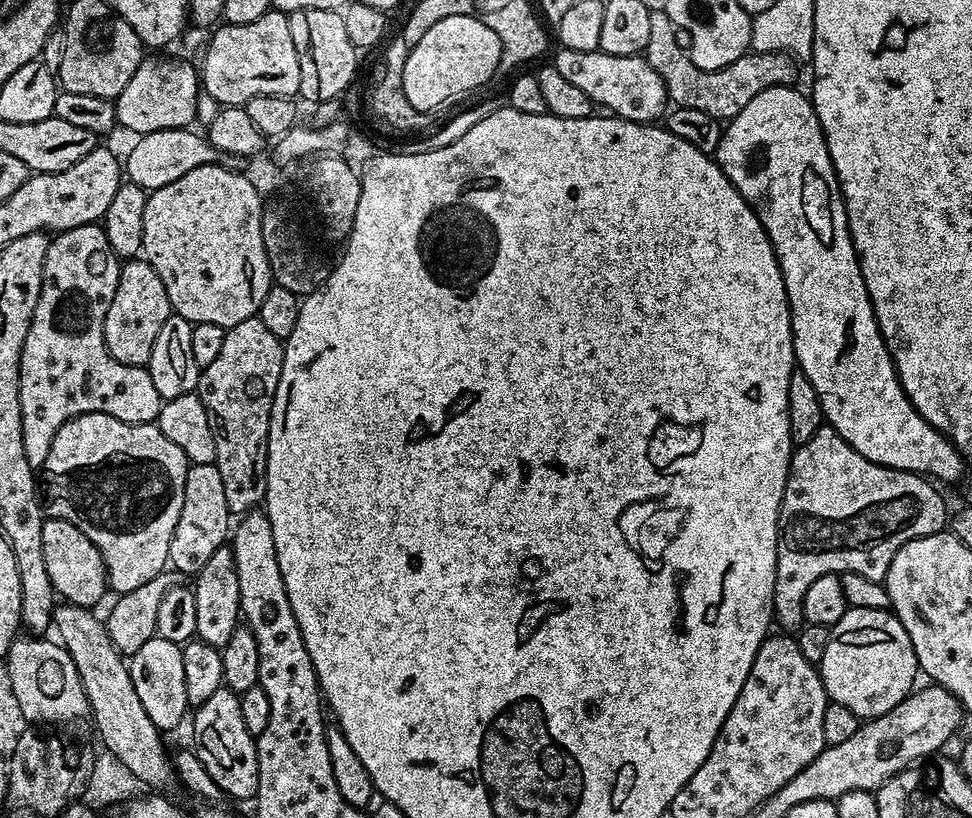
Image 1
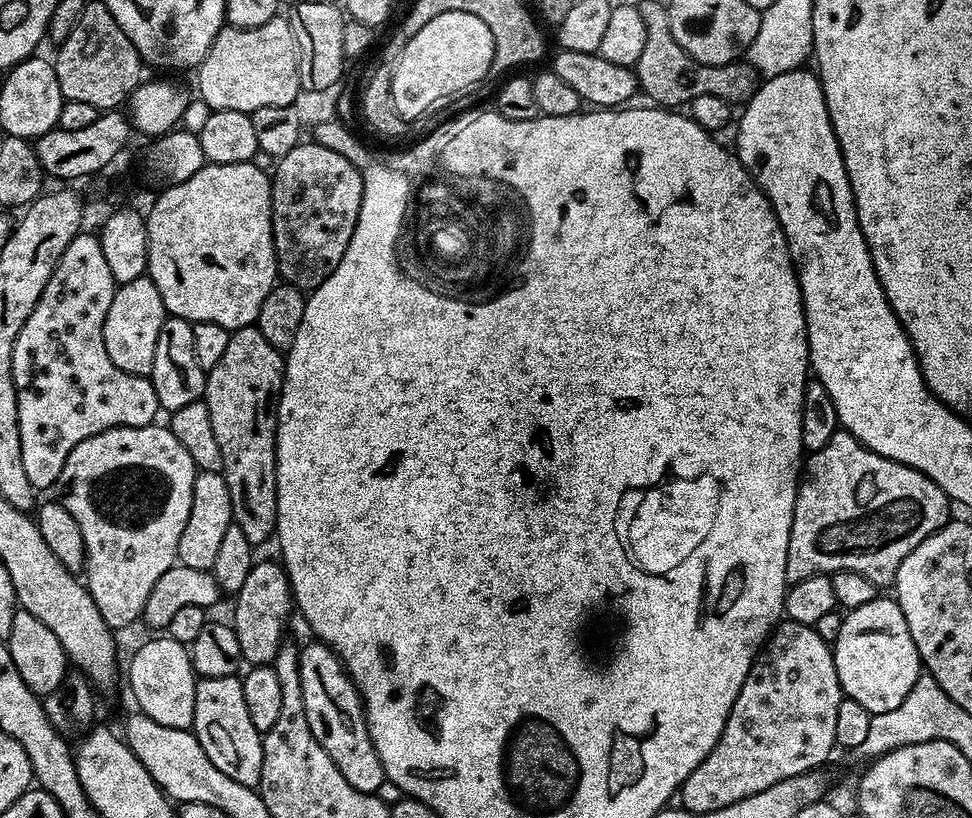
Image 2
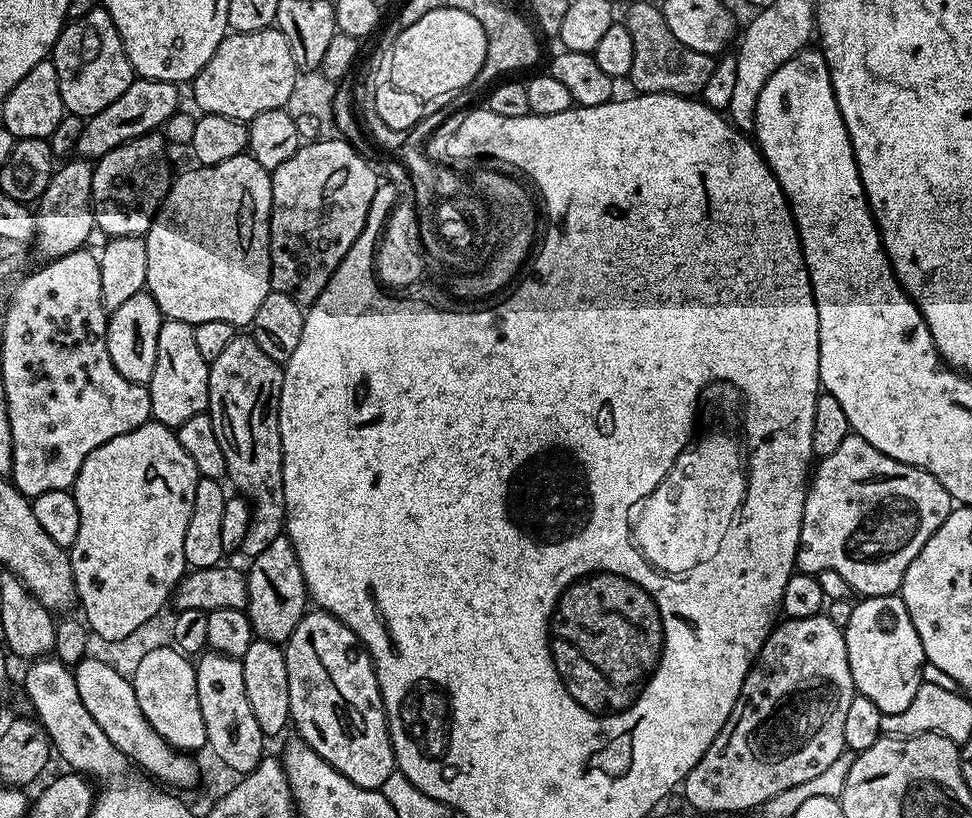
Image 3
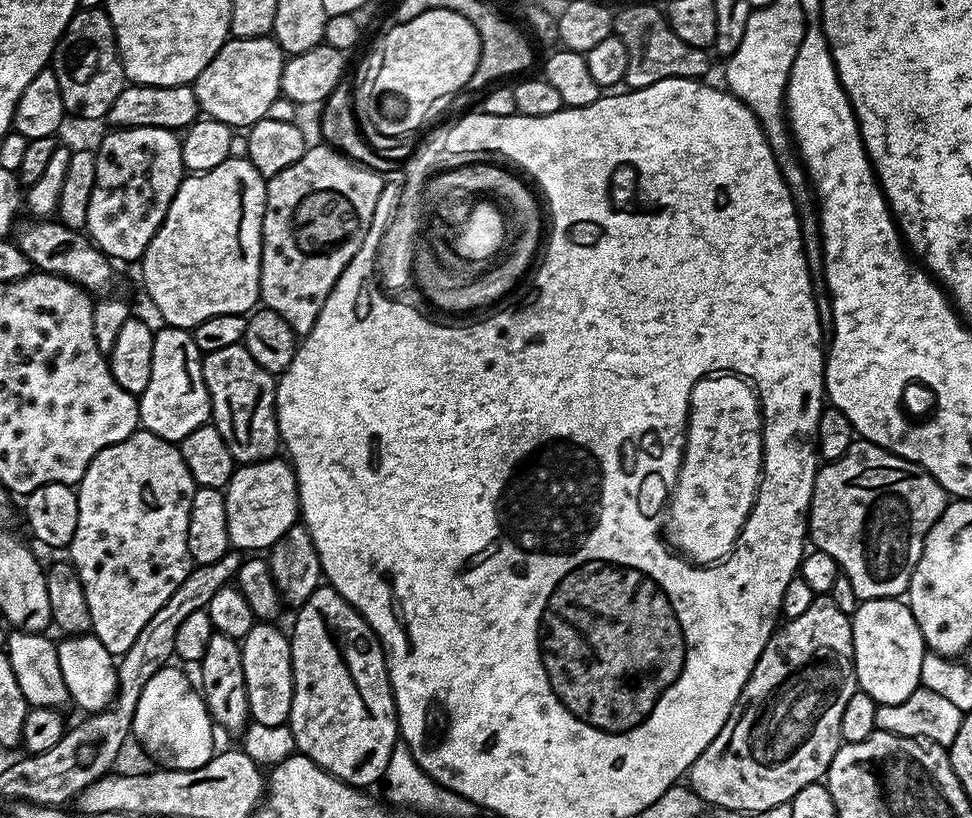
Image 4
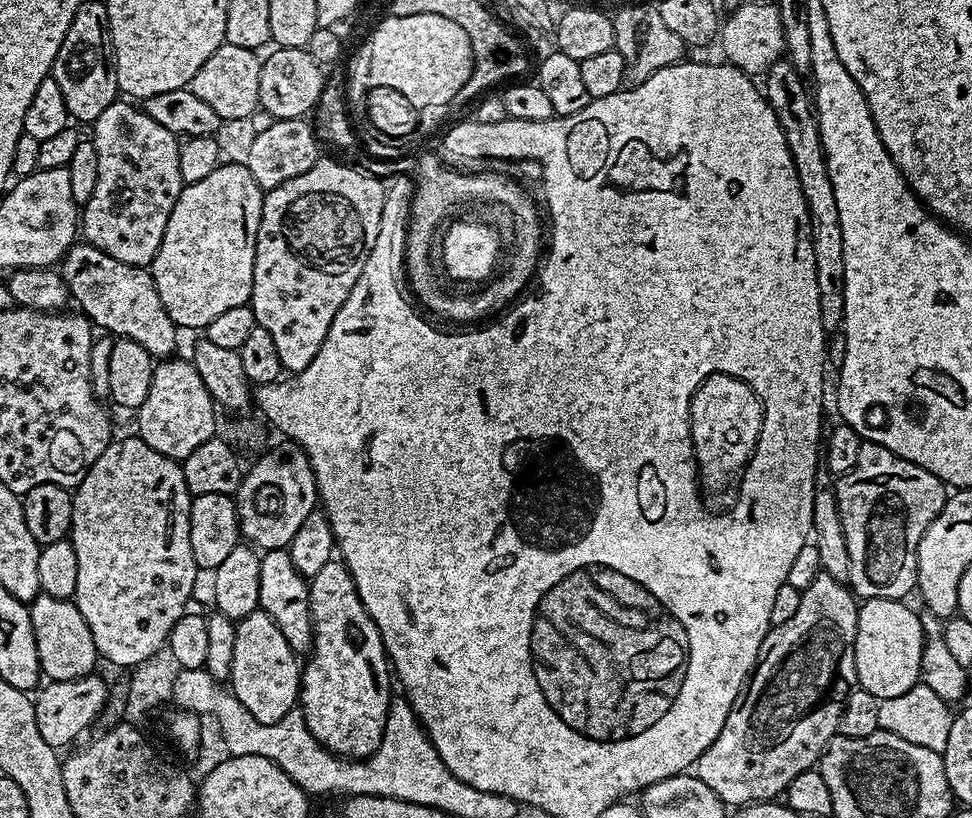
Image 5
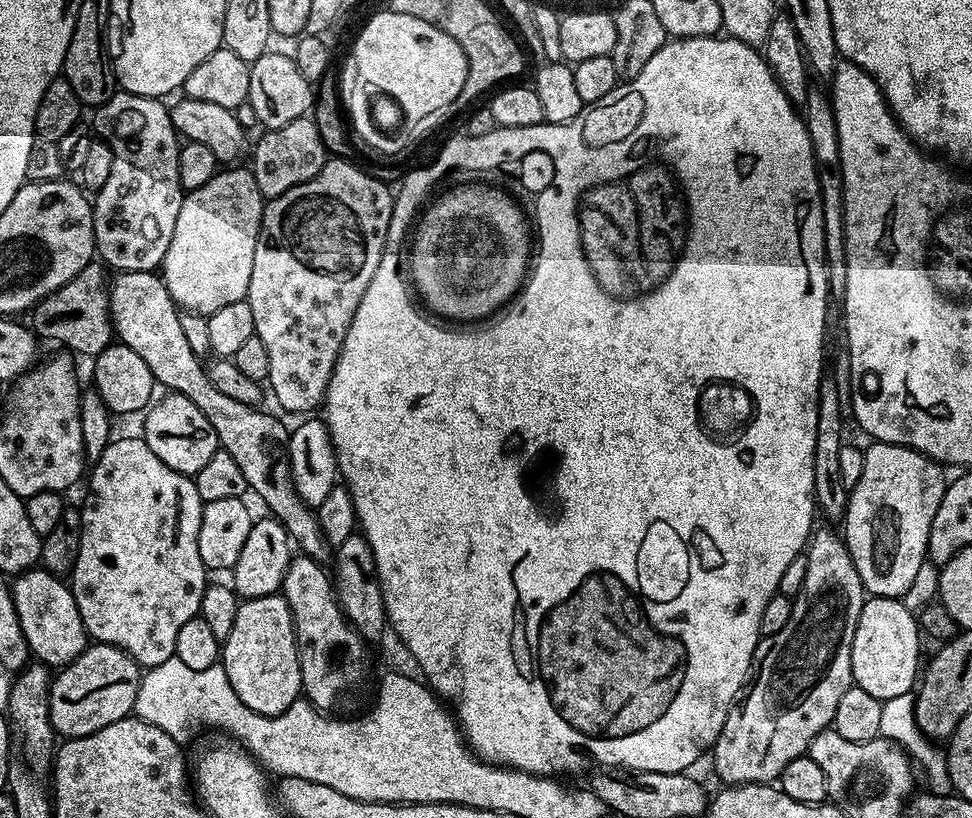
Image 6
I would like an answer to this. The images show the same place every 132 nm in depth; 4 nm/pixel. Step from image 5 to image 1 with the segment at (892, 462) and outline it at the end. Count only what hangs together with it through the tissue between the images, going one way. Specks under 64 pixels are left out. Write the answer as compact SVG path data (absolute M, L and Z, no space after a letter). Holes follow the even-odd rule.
M827 426L820 428L818 434L814 434L814 438L810 438L810 442L799 445L792 453L792 465L788 471L784 500L780 503L780 537L778 538L778 546L775 548L776 577L774 578L774 602L772 603L775 623L781 624L784 627L781 629L788 634L795 633L805 623L802 602L806 598L806 590L810 590L812 583L817 578L822 578L822 574L853 572L854 574L862 574L871 580L883 581L890 570L890 562L894 562L894 554L898 554L898 550L902 550L902 546L906 546L906 542L910 542L914 538L929 536L935 532L945 531L950 520L950 508L944 505L944 500L935 487L939 488L931 479L925 478L923 475L903 472L897 468L887 468L862 458L862 454L858 454L858 450L854 450L854 446L850 446L838 433Z

